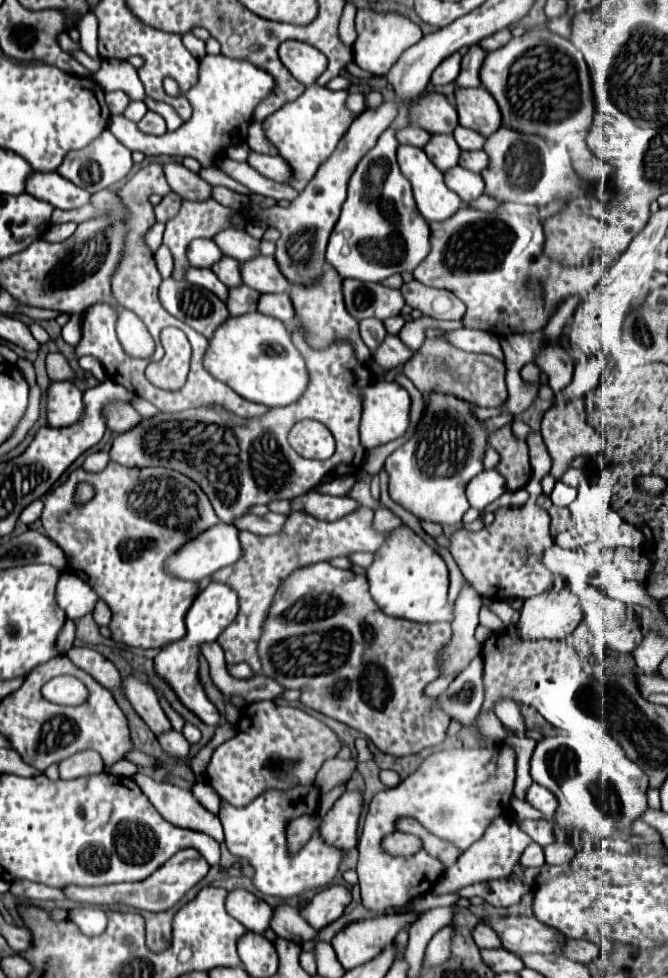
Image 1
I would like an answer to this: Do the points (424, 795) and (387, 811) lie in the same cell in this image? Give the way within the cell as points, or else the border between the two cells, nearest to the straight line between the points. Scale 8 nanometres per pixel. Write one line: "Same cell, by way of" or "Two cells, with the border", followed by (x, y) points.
Same cell, by way of (408, 802)

